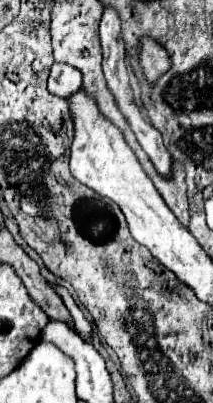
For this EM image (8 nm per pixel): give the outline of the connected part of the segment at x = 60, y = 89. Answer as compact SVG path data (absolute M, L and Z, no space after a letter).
M53 63L51 65L49 79L47 79L47 89L53 95L65 99L65 95L71 95L81 85L83 85L83 77L75 67L69 67L65 63Z

